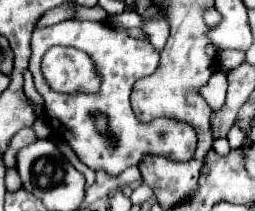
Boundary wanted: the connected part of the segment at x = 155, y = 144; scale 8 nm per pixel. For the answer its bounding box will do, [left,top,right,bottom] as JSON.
[28,20,198,176]

